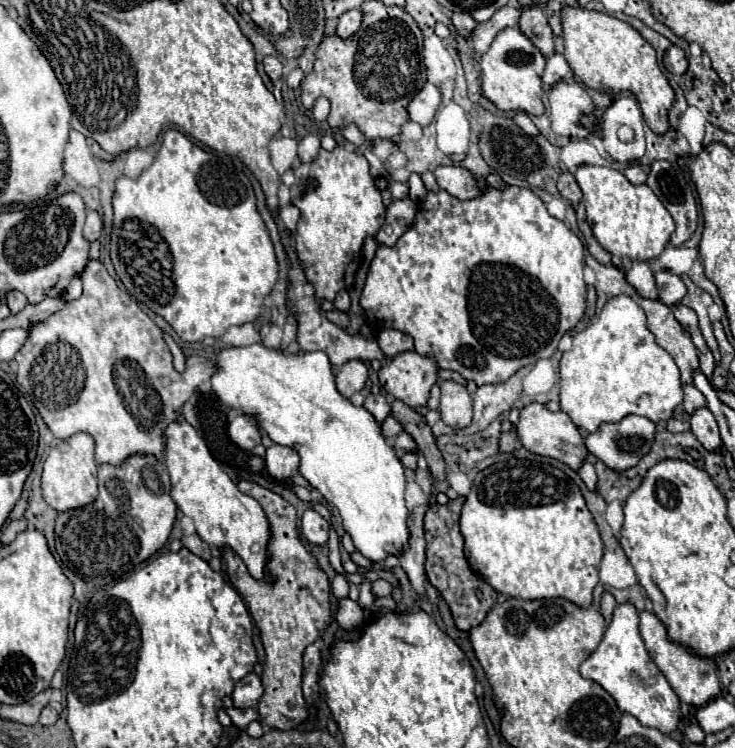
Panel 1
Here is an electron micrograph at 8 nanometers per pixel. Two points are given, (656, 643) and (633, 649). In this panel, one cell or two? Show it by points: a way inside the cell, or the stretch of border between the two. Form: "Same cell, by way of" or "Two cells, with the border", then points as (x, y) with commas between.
Two cells, with the border (638, 612), (639, 631), (643, 638), (644, 646), (647, 648), (651, 659), (659, 668), (659, 671), (665, 676), (669, 685), (677, 694)

